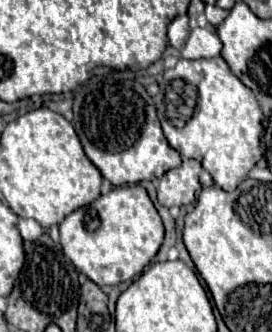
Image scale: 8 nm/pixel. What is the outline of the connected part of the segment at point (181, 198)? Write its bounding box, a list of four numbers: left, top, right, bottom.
[158,158,202,208]

